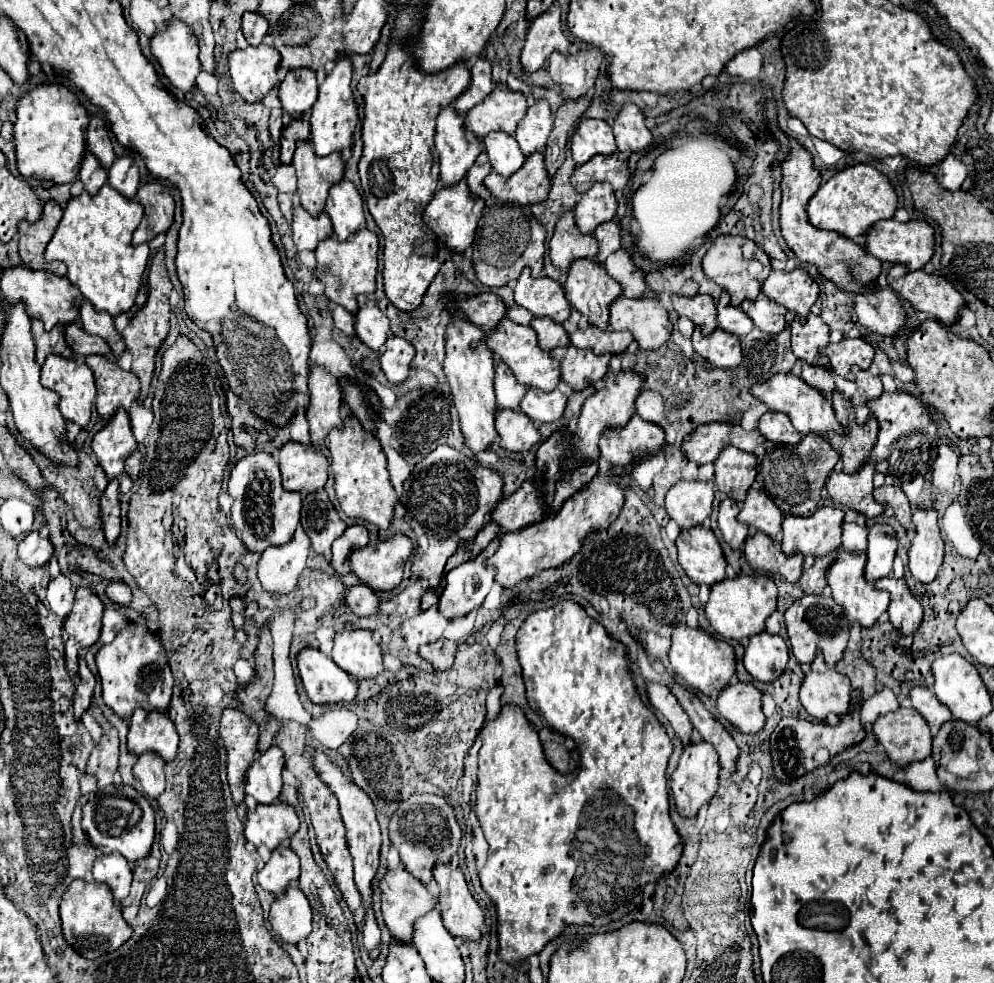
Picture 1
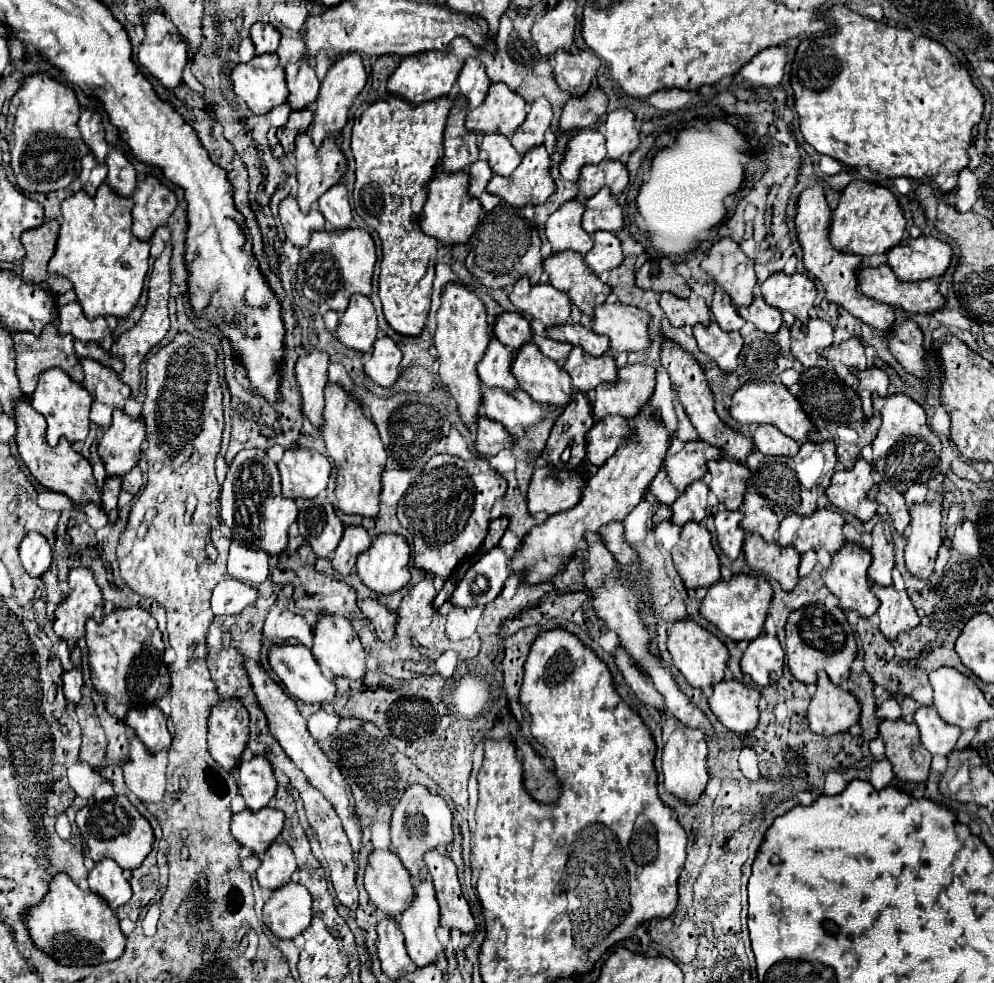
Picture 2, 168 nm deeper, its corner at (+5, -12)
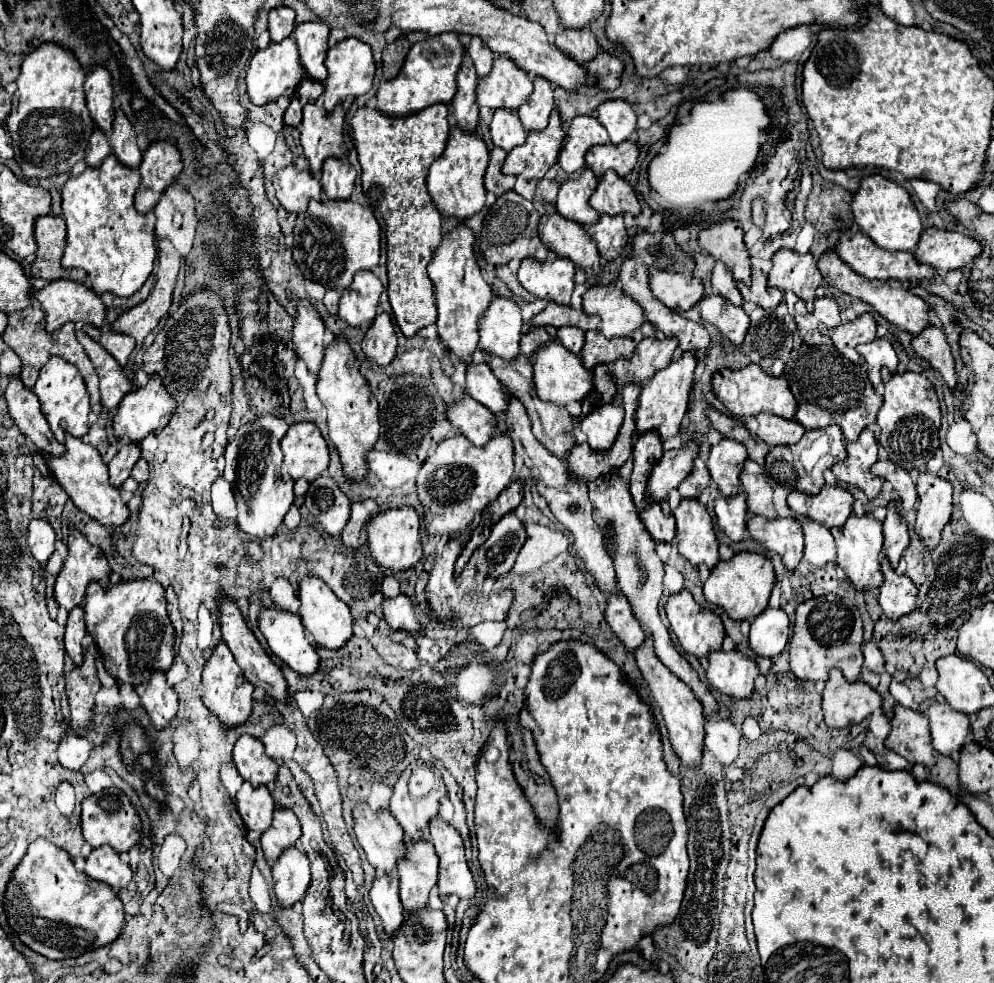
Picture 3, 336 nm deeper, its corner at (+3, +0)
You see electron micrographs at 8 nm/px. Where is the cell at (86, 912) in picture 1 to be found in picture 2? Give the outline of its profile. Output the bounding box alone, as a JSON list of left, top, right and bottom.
[27,876,125,966]

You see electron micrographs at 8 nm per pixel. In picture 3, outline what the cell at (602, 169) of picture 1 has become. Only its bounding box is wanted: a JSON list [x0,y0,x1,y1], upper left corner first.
[587,140,641,178]

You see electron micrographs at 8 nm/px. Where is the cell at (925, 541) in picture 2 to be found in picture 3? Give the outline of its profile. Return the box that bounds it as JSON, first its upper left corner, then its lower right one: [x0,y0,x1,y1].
[915,472,953,548]

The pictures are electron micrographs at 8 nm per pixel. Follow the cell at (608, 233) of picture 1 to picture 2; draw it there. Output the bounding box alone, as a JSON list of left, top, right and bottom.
[585,230,623,276]

